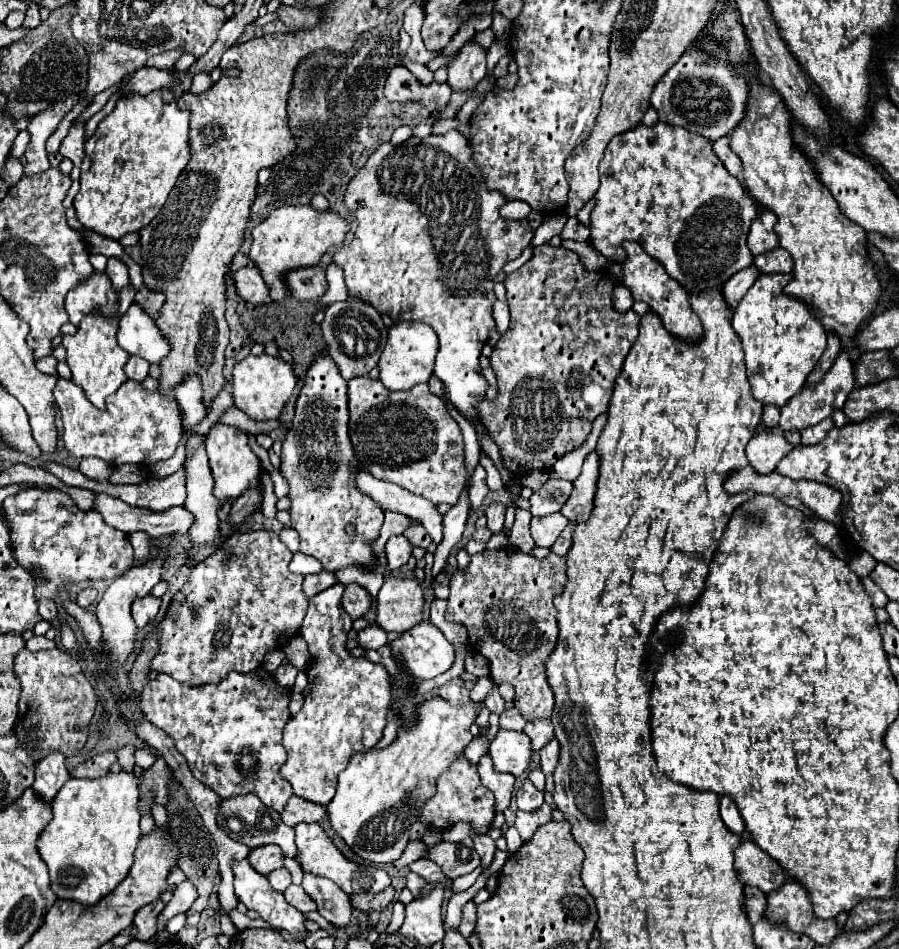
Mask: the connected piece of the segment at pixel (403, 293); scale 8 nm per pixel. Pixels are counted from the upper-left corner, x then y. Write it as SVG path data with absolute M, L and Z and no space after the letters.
M450 130L450 132L442 134L442 136L434 136L432 134L428 138L410 138L410 140L406 140L400 146L392 146L390 142L382 144L368 158L368 162L364 164L364 168L360 168L360 172L350 180L350 184L346 188L344 204L346 204L348 212L358 220L358 228L354 232L354 240L348 246L344 246L338 254L332 256L332 262L344 270L346 286L348 286L350 296L356 296L356 298L364 300L366 304L372 304L380 314L388 314L394 322L404 322L404 320L408 320L408 322L424 322L424 324L428 324L428 326L434 328L434 332L440 338L440 350L438 350L438 358L436 358L436 364L434 364L434 376L444 384L446 398L450 398L450 402L460 410L460 414L470 424L476 426L478 440L480 440L480 436L488 434L488 430L482 424L482 418L480 418L480 414L476 410L476 404L484 400L486 388L488 388L488 382L486 382L486 378L480 372L478 358L480 358L482 346L488 342L492 326L496 328L496 322L492 320L492 306L496 302L496 296L494 296L494 290L492 290L494 288L494 278L504 268L504 264L510 262L512 256L514 258L520 256L520 252L530 244L530 240L534 236L534 230L530 228L528 220L504 220L500 216L500 208L506 204L506 198L502 198L502 194L498 194L498 192L488 192L486 184L484 184L484 194L482 194L482 184L484 184L482 176L478 174L478 168L474 166L474 160L470 158L468 140L458 130Z

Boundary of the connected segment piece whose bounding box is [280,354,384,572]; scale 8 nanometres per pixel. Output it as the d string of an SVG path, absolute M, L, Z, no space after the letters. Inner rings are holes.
M326 354L316 356L312 362L304 388L300 390L300 398L296 404L296 416L288 428L286 440L282 444L282 466L280 472L290 484L290 500L292 500L292 524L294 530L300 534L300 552L314 556L320 560L324 570L338 570L350 564L360 564L360 566L370 566L374 562L374 554L370 548L370 542L378 536L378 530L384 520L384 510L374 504L372 498L366 498L364 494L358 492L350 478L350 468L352 462L358 462L354 458L354 450L350 446L348 438L348 410L346 410L346 380L340 376L338 366L334 360L330 360ZM354 524L356 532L350 536L346 534L344 526Z

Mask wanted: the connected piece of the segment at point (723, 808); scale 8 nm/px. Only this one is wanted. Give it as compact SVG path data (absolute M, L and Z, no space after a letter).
M722 796L720 798L720 816L724 820L724 824L734 832L734 834L742 834L744 832L744 822L742 816L738 814L738 808L734 806L734 800Z

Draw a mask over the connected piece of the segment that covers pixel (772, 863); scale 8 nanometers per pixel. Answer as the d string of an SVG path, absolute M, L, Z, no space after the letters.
M746 840L736 850L736 870L740 881L750 886L758 886L764 894L770 894L786 882L786 874L776 860L762 852L754 842Z

